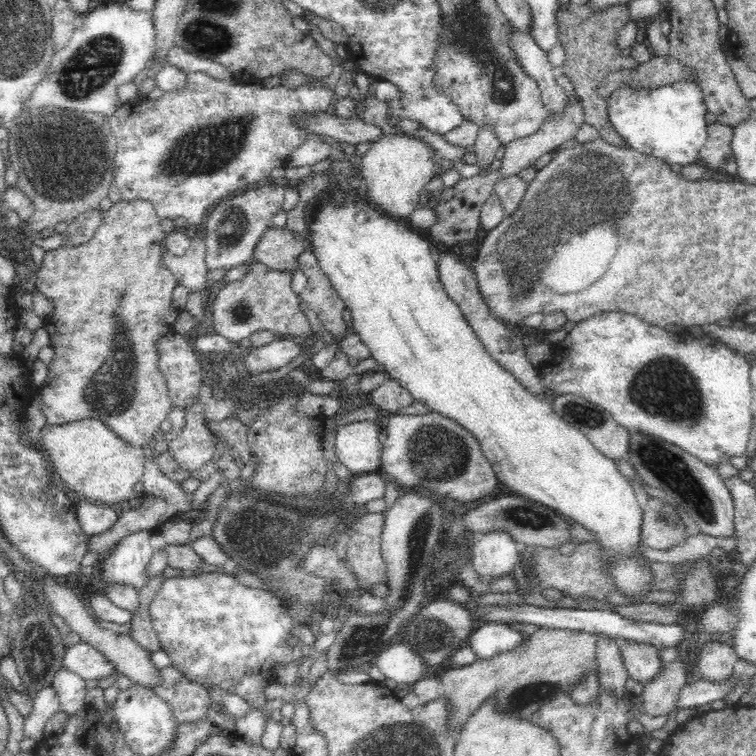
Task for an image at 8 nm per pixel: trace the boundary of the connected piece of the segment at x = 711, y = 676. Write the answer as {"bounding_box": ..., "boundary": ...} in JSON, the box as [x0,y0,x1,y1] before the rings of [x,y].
{"bounding_box":[698,642,739,685],"boundary":[[[706,642],[698,662],[701,680],[721,685],[730,678],[734,664],[738,660],[739,657],[734,648],[720,642]]]}

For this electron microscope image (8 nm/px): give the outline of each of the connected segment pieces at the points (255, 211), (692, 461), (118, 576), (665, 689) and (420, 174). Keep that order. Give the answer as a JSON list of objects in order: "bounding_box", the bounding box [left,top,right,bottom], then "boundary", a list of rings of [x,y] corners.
[{"bounding_box":[205,181,285,271],"boundary":[[[271,181],[270,184],[252,187],[222,200],[206,214],[205,261],[208,271],[218,268],[226,268],[226,271],[229,271],[253,259],[254,247],[258,240],[262,238],[266,229],[274,226],[273,216],[283,210],[285,189],[284,181]]]},{"bounding_box":[628,430,735,538],"boundary":[[[629,430],[628,462],[634,464],[640,479],[666,492],[668,498],[692,518],[704,534],[730,538],[735,532],[735,504],[725,481],[706,463],[675,444]]]},{"bounding_box":[94,530,155,592],"boundary":[[[136,530],[126,534],[116,544],[114,551],[98,564],[101,580],[94,584],[94,592],[103,592],[106,584],[133,586],[137,591],[144,588],[152,576],[146,573],[146,566],[154,549],[150,545],[150,536],[155,531]]]},{"bounding_box":[641,657,691,716],"boundary":[[[681,657],[664,666],[662,673],[644,684],[644,691],[641,694],[643,711],[650,716],[664,716],[673,711],[691,669],[690,663],[684,662]]]},{"bounding_box":[360,134,437,218],"boundary":[[[384,134],[379,142],[372,143],[371,148],[360,164],[361,175],[363,181],[367,183],[364,187],[366,190],[366,198],[374,204],[374,207],[382,208],[384,212],[396,214],[398,218],[406,218],[410,216],[420,204],[421,192],[426,187],[426,184],[437,177],[437,167],[434,162],[434,150],[423,142],[422,139],[409,138],[409,136],[398,136],[398,134]]]}]

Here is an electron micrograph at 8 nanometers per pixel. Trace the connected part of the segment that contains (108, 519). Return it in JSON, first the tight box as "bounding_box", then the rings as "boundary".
{"bounding_box":[76,500,118,537],"boundary":[[[88,500],[78,501],[76,513],[80,525],[89,537],[106,532],[118,518],[114,508],[101,503],[91,503]]]}

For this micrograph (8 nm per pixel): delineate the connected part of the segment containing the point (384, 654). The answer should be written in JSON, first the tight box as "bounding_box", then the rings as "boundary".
{"bounding_box":[373,644,428,684],"boundary":[[[388,644],[382,650],[373,663],[380,669],[382,674],[397,684],[410,684],[423,680],[428,675],[426,664],[410,645]]]}

